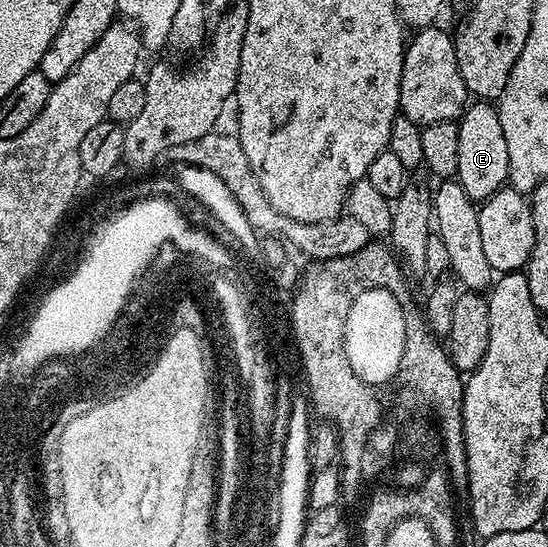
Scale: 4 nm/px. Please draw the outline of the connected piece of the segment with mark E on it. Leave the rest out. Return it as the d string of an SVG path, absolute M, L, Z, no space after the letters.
M474 101L460 119L459 168L455 180L463 188L465 195L478 204L502 189L509 181L507 139L503 136L503 124L499 124L497 107L488 101Z

